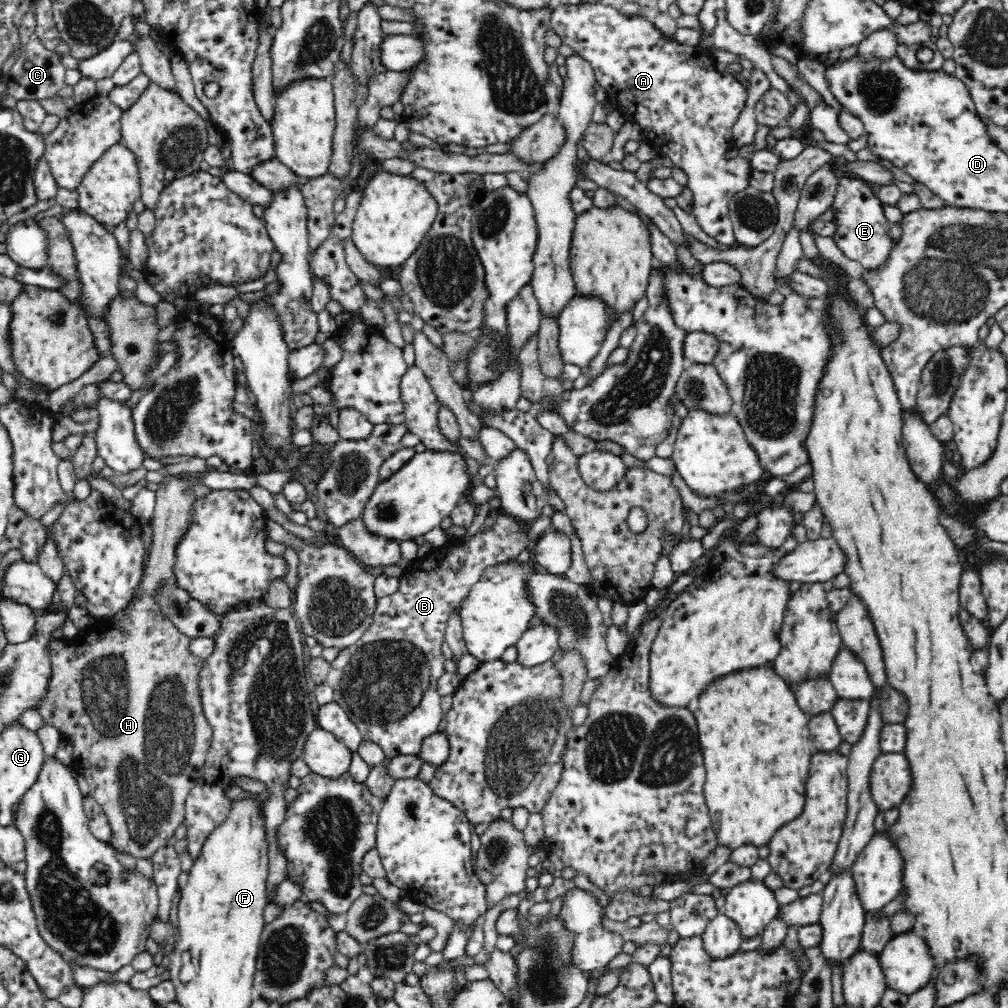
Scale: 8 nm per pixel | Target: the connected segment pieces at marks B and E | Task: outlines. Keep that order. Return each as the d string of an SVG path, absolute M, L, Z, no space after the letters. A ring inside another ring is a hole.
M498 511L493 513L494 522L488 530L480 527L478 532L474 536L470 536L468 540L463 540L463 538L450 538L440 548L430 548L430 550L423 556L417 557L411 561L410 567L403 569L403 573L399 578L399 589L388 596L383 596L377 599L375 606L375 611L373 614L373 621L371 625L367 628L366 632L354 643L346 648L339 651L338 656L331 662L331 669L327 676L327 684L333 688L333 701L341 705L346 711L347 715L356 723L356 726L360 729L364 740L370 740L378 744L386 754L388 759L394 759L396 756L403 755L416 755L420 756L422 753L423 742L428 739L436 731L438 731L438 724L445 717L442 713L442 702L440 701L441 694L437 691L437 684L439 678L446 672L444 664L446 664L446 658L444 658L444 652L442 652L442 646L446 642L446 626L448 626L448 620L452 618L454 610L460 610L463 600L468 596L469 590L476 584L480 577L484 574L486 568L495 565L496 563L505 563L518 556L520 552L528 547L530 541L537 541L546 530L551 530L552 522L550 517L538 517L534 519L532 524L526 525L520 519L516 519L515 516L509 515L506 512Z
M840 177L830 211L835 214L836 231L831 236L837 247L850 260L858 261L868 273L882 271L891 260L898 240L890 236L891 222L886 218L875 187L862 179Z

